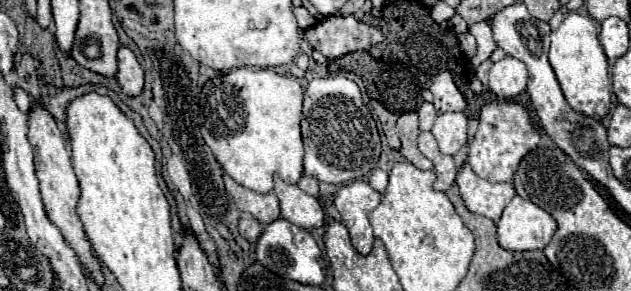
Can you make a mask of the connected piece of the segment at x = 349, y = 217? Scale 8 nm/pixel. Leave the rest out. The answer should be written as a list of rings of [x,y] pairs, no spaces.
[[[364,181],[342,185],[334,195],[334,207],[340,211],[342,223],[346,225],[352,237],[352,245],[360,255],[368,255],[372,251],[374,235],[368,217],[378,207],[378,203],[380,193]]]

